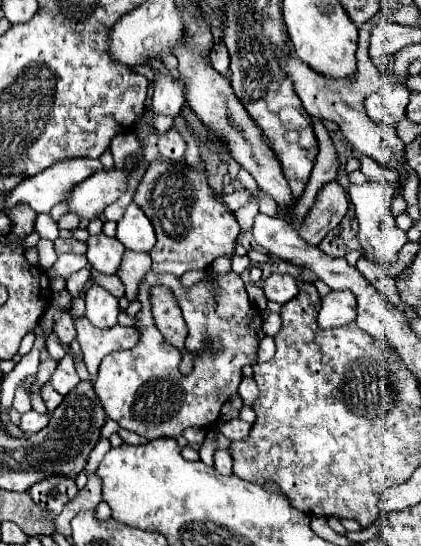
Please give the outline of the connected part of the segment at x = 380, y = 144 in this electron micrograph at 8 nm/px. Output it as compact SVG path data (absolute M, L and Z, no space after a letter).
M363 52L363 56L359 56L359 64L357 64L357 74L353 78L331 78L325 74L315 72L313 68L305 66L305 62L301 62L299 58L293 58L293 54L283 54L277 56L283 72L291 78L297 96L303 102L303 108L307 110L309 116L317 116L321 120L333 120L339 124L341 132L345 134L345 138L365 156L377 160L381 166L391 168L391 170L399 170L403 164L403 152L405 152L405 144L401 142L401 138L395 134L393 126L383 126L377 124L375 120L369 120L365 108L363 108L363 100L365 96L369 96L371 92L375 92L379 88L379 70L375 68L373 60L369 58L369 52Z

